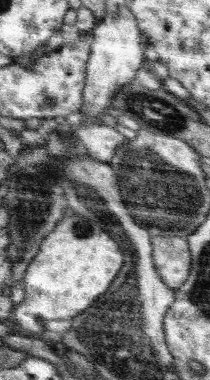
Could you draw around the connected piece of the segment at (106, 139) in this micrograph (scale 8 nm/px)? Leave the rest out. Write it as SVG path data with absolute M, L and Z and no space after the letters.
M96 123L74 126L74 136L90 151L91 158L101 162L109 162L118 146L128 140L115 128Z

